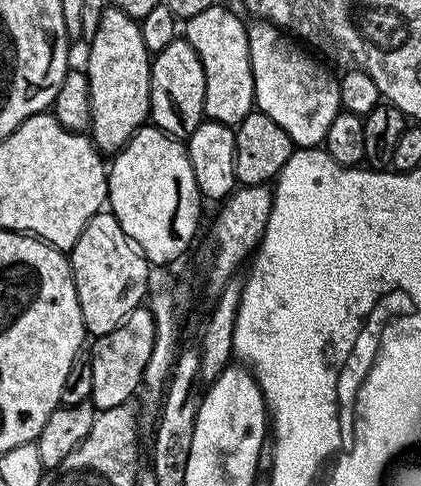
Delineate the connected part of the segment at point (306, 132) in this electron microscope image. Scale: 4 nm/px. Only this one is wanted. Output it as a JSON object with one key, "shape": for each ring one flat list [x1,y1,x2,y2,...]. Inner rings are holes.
{"shape":[[265,19,255,22,254,26,251,24,247,28,246,34,257,112,268,115,272,123,280,123,295,146,321,146,328,135,328,126,342,109,336,77,316,58,309,57,305,53,307,50,278,26,271,25]]}

